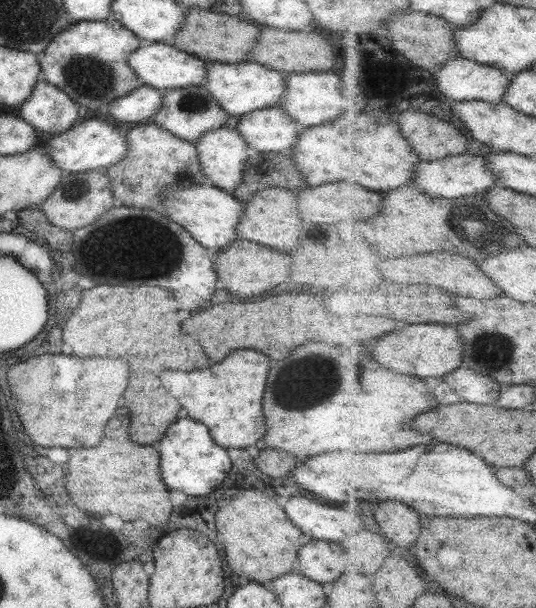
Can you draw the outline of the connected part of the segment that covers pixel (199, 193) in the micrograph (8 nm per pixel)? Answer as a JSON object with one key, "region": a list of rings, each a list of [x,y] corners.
{"region":[[[195,185],[187,189],[164,189],[162,193],[163,215],[173,223],[181,225],[201,247],[214,255],[227,247],[236,237],[236,227],[240,223],[244,203],[235,199],[231,193],[215,186]]]}

